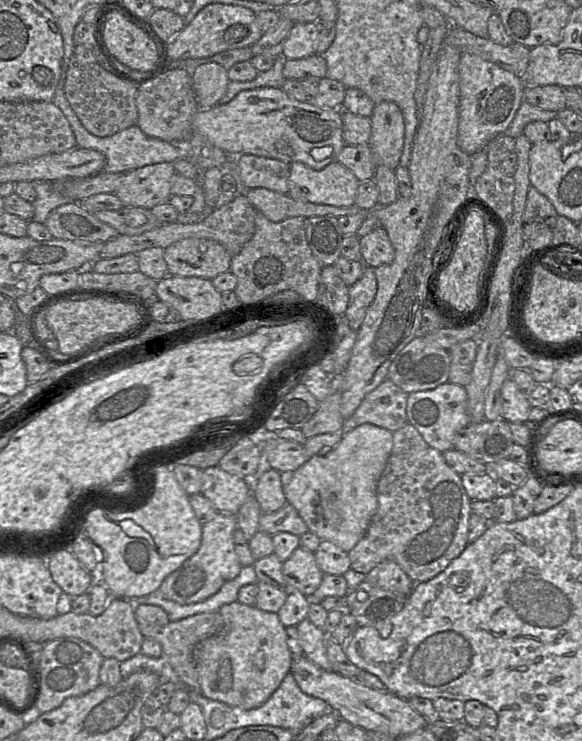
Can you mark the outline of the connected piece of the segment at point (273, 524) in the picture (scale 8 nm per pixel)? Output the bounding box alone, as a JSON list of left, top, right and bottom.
[259,503,309,536]

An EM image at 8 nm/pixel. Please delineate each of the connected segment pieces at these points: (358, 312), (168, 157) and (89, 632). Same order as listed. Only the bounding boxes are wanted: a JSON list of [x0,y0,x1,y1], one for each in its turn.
[[344,266,377,331],[53,69,187,173],[28,596,144,662]]

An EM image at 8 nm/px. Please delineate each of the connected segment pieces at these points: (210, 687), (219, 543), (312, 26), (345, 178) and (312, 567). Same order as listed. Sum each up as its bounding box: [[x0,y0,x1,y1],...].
[[194,601,293,710],[159,512,242,604],[282,21,319,59],[288,160,359,207],[282,546,324,596]]

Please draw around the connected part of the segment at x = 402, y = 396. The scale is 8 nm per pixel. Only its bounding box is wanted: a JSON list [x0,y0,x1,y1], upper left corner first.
[343,378,408,436]

